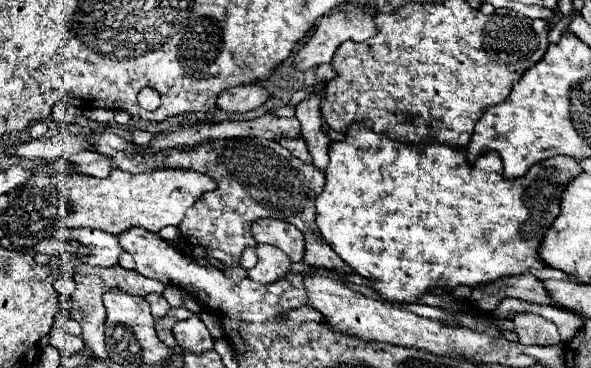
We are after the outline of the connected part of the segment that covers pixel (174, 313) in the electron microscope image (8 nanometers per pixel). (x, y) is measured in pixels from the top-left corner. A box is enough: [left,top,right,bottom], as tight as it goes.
[155,306,191,348]

